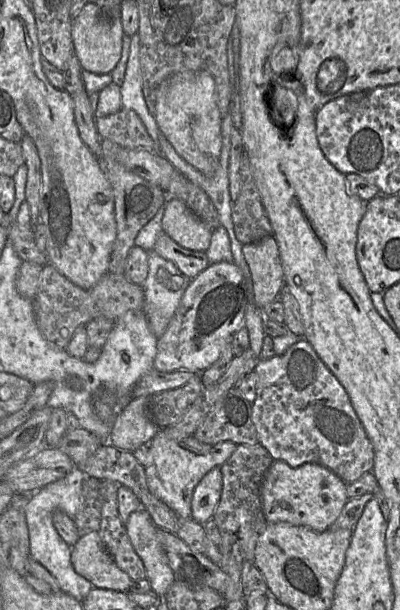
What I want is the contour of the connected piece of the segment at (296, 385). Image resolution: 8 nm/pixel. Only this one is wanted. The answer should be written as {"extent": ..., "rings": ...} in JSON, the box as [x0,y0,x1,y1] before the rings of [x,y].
{"extent":[252,338,373,484],"rings":[[[305,338],[290,346],[282,355],[274,355],[269,359],[260,358],[255,372],[257,390],[256,399],[252,403],[252,421],[259,443],[274,460],[285,461],[293,468],[307,462],[319,463],[333,471],[346,484],[373,470],[373,445],[348,393]]]}

